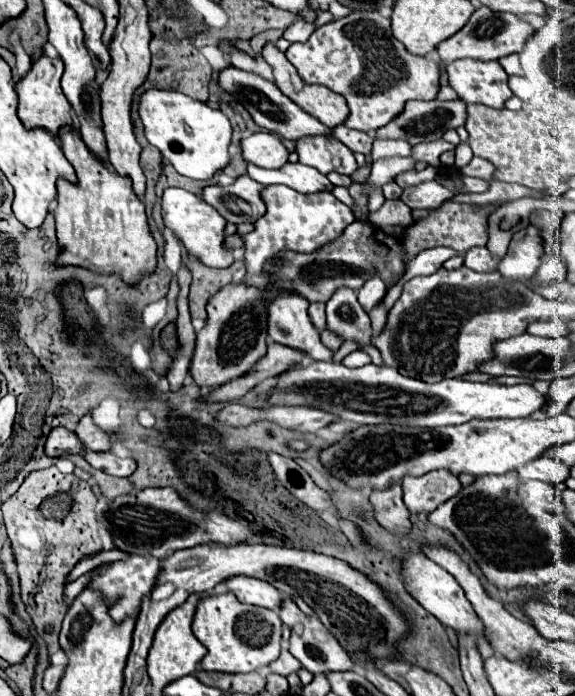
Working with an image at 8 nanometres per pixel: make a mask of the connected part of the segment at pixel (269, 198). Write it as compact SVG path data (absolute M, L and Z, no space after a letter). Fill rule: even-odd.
M270 185L262 191L262 199L266 203L266 215L256 221L256 229L244 235L244 261L246 261L246 281L248 285L256 285L260 291L270 291L268 275L262 273L262 267L268 259L272 259L280 251L302 251L312 253L332 239L340 237L340 233L354 221L352 211L340 203L332 193L314 193L302 195L290 187Z

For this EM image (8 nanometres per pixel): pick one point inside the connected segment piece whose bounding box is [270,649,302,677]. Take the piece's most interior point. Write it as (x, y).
(285, 664)

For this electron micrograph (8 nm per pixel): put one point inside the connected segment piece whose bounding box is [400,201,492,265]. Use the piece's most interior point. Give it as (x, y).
(461, 226)

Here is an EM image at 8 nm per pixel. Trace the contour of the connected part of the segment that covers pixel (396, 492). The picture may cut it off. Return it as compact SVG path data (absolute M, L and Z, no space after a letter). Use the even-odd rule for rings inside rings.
M392 483L392 487L384 491L372 491L370 503L374 505L376 511L376 521L396 533L408 533L410 531L410 511L406 509L402 501L402 487L400 483Z

